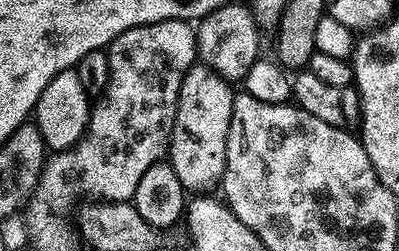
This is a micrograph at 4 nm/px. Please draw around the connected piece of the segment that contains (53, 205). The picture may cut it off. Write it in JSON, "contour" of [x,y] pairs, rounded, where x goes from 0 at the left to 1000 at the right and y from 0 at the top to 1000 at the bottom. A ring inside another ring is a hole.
{"contour":[[[451,72],[406,80],[366,104],[331,104],[301,135],[268,187],[273,219],[273,331],[266,335],[253,390],[231,410],[223,442],[223,502],[213,538],[173,598],[125,610],[113,633],[68,821],[83,833],[73,853],[73,900],[113,932],[143,884],[143,853],[163,853],[190,805],[233,789],[246,809],[321,809],[348,713],[378,653],[406,641],[424,590],[424,550],[434,534],[434,482],[449,398],[449,351],[464,291],[496,243],[494,124],[471,84]]]}

